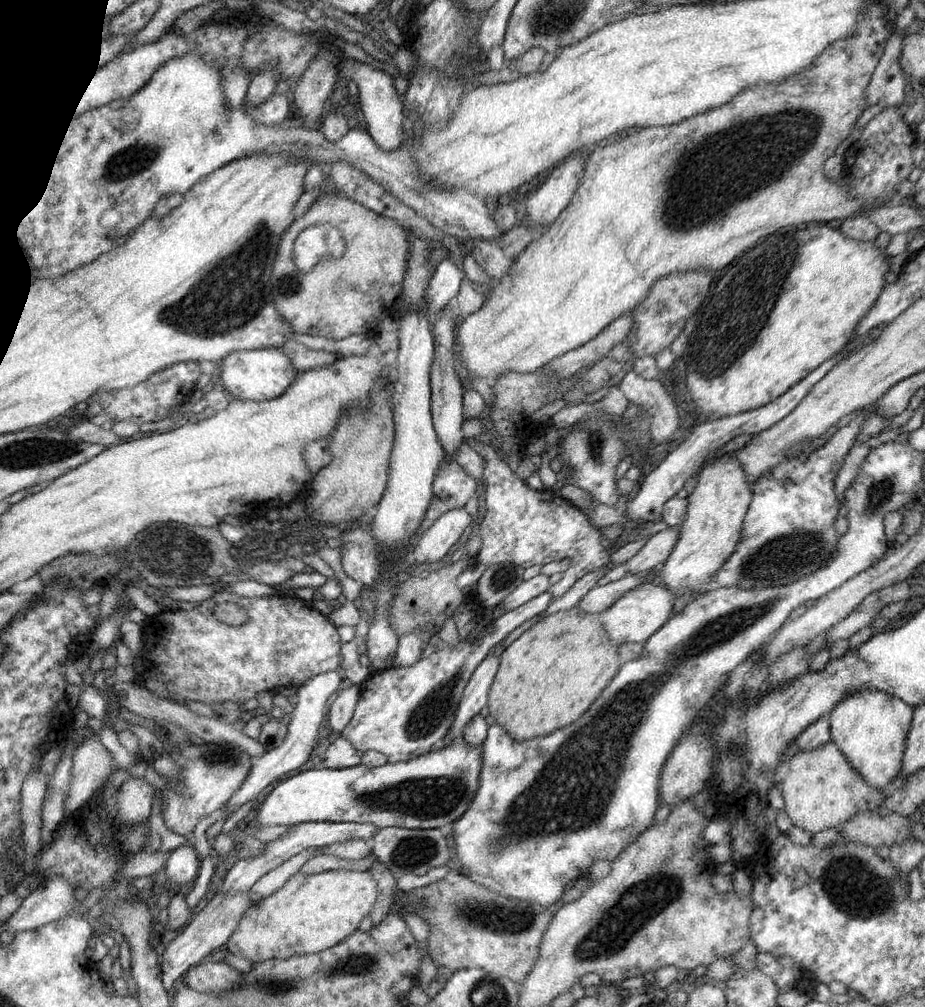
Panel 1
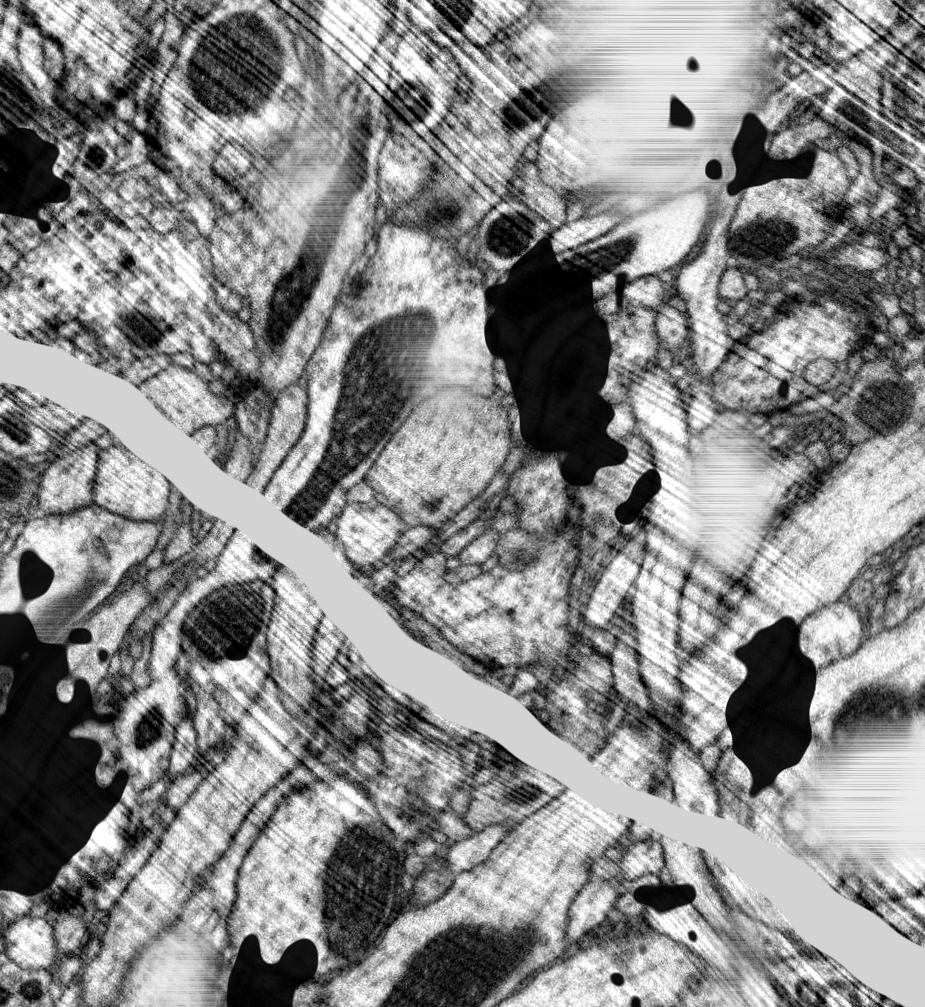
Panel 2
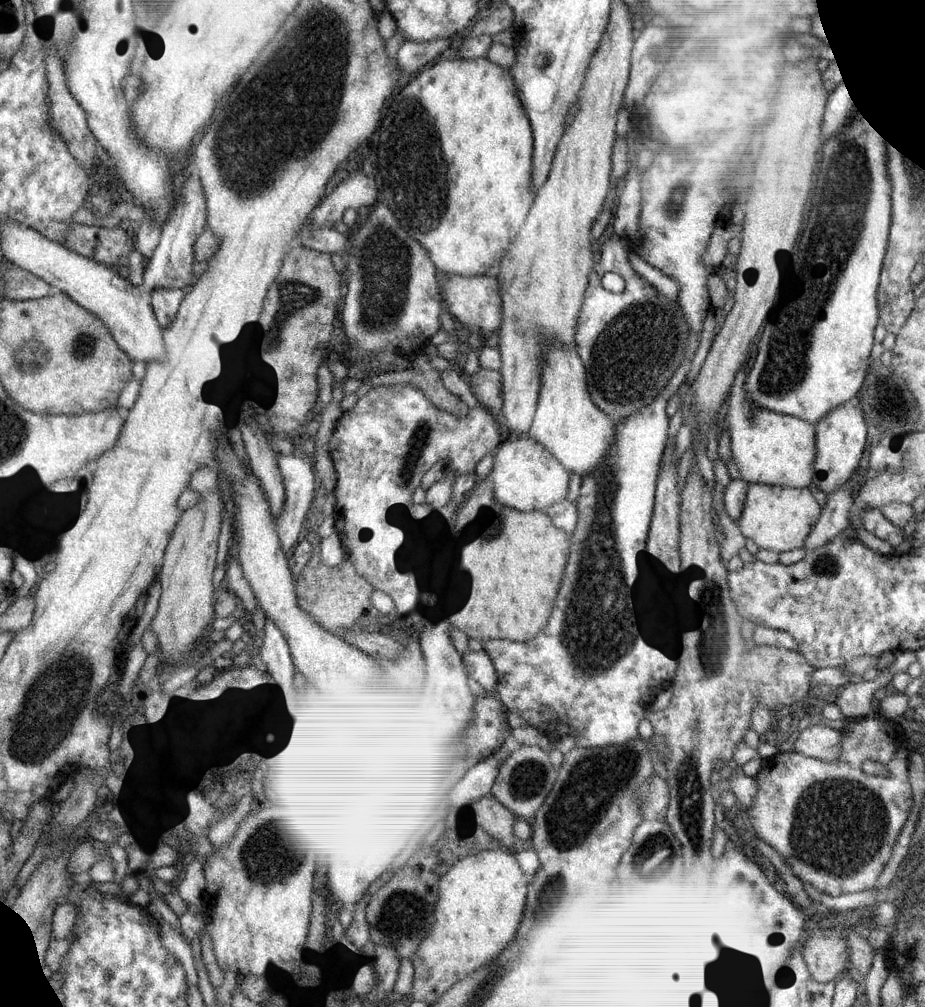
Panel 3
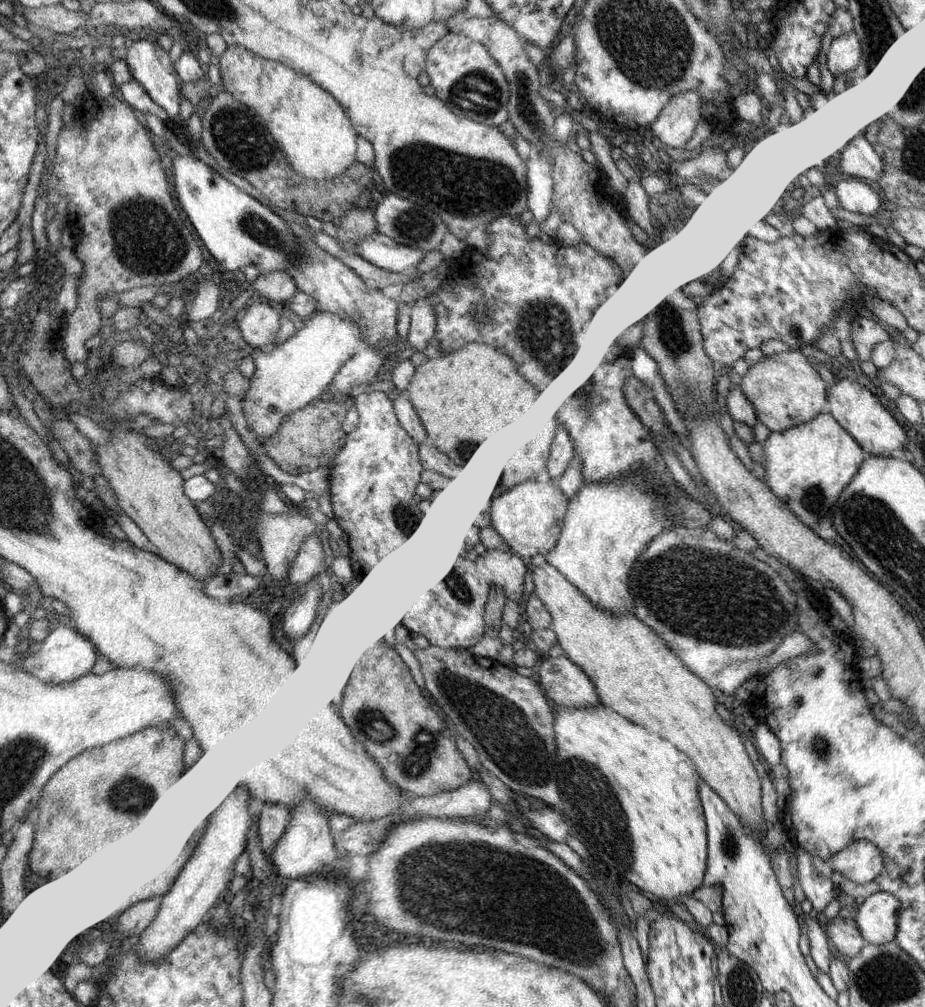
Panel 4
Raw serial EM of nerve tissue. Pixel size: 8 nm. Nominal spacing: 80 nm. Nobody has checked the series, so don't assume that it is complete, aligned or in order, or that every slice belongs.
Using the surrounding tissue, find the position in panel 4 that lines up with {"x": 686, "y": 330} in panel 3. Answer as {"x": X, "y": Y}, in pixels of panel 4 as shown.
{"x": 781, "y": 597}

